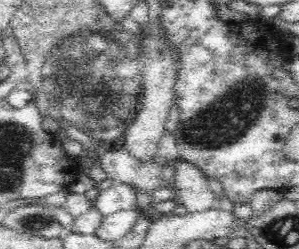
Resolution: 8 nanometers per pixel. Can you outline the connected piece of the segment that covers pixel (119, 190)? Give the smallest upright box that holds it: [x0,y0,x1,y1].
[95,181,137,216]

